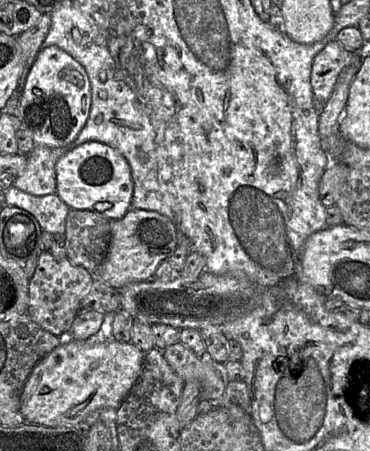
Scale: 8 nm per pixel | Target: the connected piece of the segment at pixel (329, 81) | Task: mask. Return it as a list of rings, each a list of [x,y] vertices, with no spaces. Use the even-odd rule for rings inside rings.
[[[337,40],[329,41],[313,59],[311,88],[316,111],[324,108],[339,74],[352,59],[353,52],[346,50]]]

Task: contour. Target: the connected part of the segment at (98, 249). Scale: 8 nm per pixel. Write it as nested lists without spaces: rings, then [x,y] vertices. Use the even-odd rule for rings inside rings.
[[[71,209],[65,231],[67,259],[96,277],[108,253],[112,222],[93,211]]]

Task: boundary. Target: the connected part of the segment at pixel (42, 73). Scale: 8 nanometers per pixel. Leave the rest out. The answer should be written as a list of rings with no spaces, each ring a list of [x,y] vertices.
[[[43,47],[28,74],[17,108],[20,128],[30,132],[36,146],[68,146],[86,124],[91,101],[91,82],[84,66],[60,47]]]

